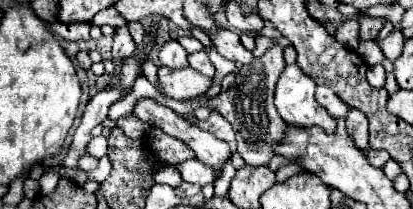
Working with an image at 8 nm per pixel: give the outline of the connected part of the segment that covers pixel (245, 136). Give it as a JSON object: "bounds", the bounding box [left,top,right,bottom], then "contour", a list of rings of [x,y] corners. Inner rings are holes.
{"bounds":[207,46,285,166],"contour":[[[273,46],[261,58],[253,60],[253,64],[243,66],[225,94],[219,94],[207,102],[207,106],[215,108],[231,122],[237,134],[237,152],[249,166],[267,166],[271,156],[275,156],[273,144],[277,144],[277,140],[281,140],[281,132],[285,132],[285,122],[273,104],[273,88],[277,84],[277,76],[281,76],[283,70],[283,46]]]}

